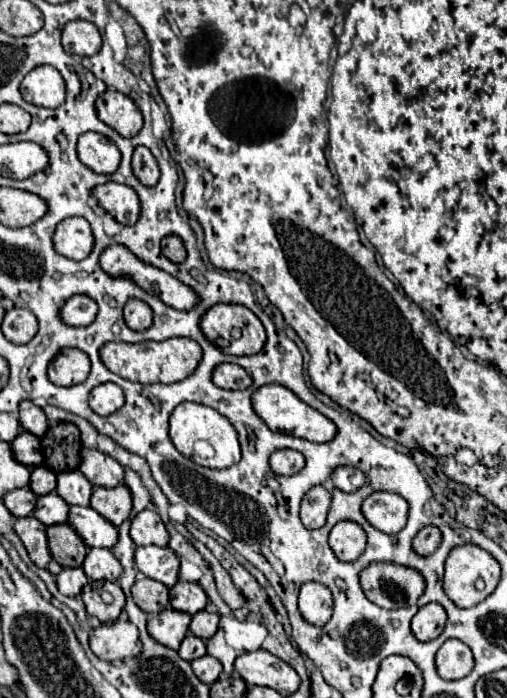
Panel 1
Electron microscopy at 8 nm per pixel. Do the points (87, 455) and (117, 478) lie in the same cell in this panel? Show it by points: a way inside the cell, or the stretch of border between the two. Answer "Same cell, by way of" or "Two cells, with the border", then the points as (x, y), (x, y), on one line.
Same cell, by way of (114, 481)

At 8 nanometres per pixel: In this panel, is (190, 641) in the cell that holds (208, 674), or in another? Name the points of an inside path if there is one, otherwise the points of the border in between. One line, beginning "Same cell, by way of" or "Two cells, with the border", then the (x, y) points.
Two cells, with the border (191, 663), (194, 660), (196, 660), (196, 658), (201, 658), (202, 656), (205, 656), (207, 653)

